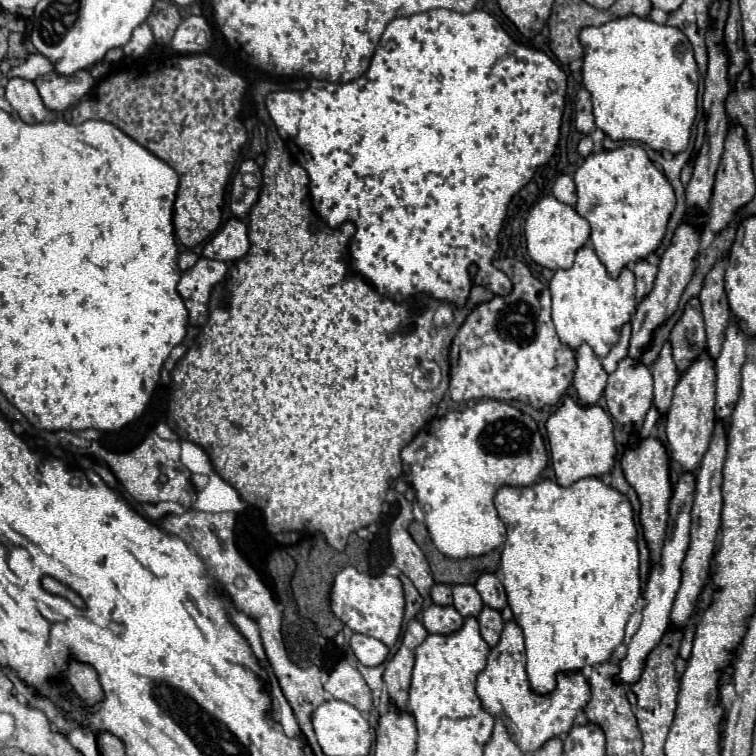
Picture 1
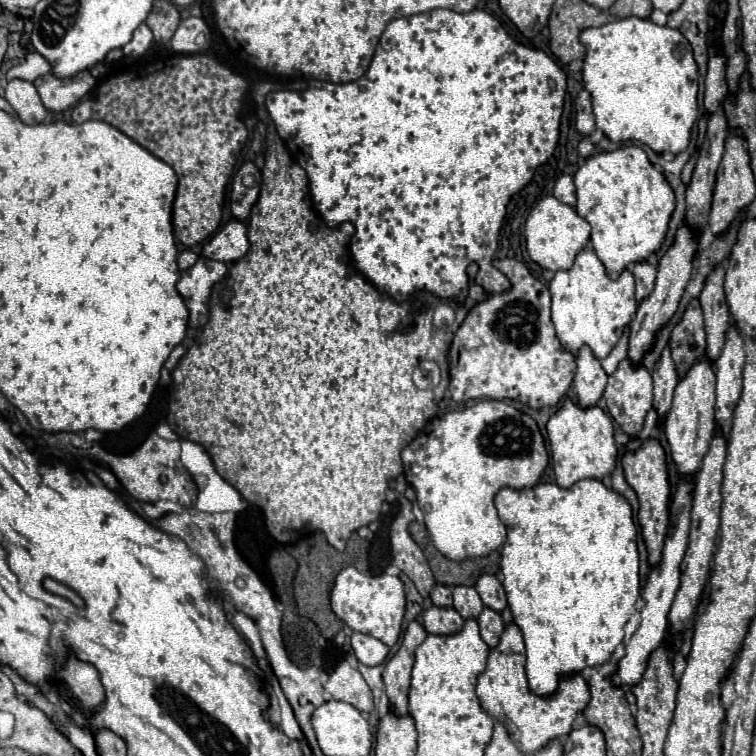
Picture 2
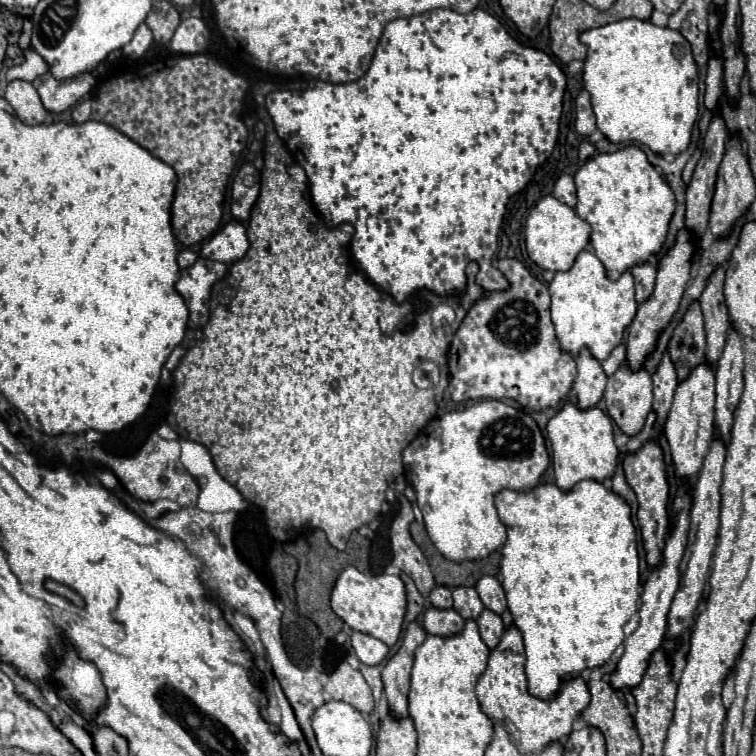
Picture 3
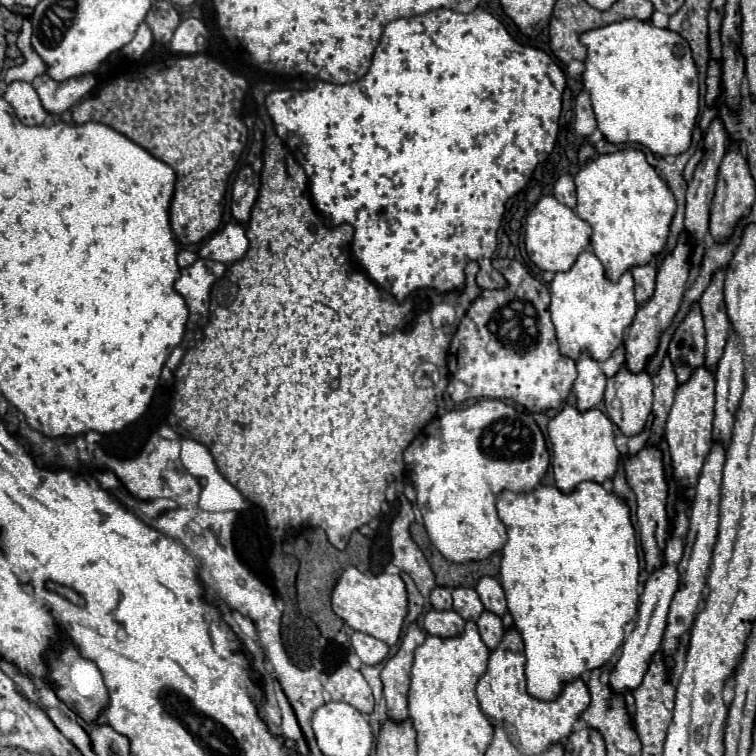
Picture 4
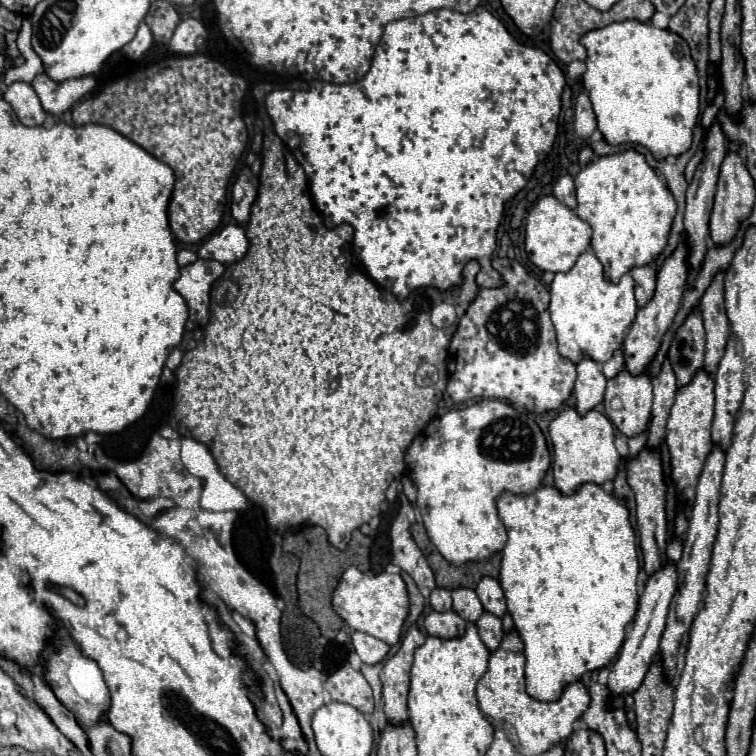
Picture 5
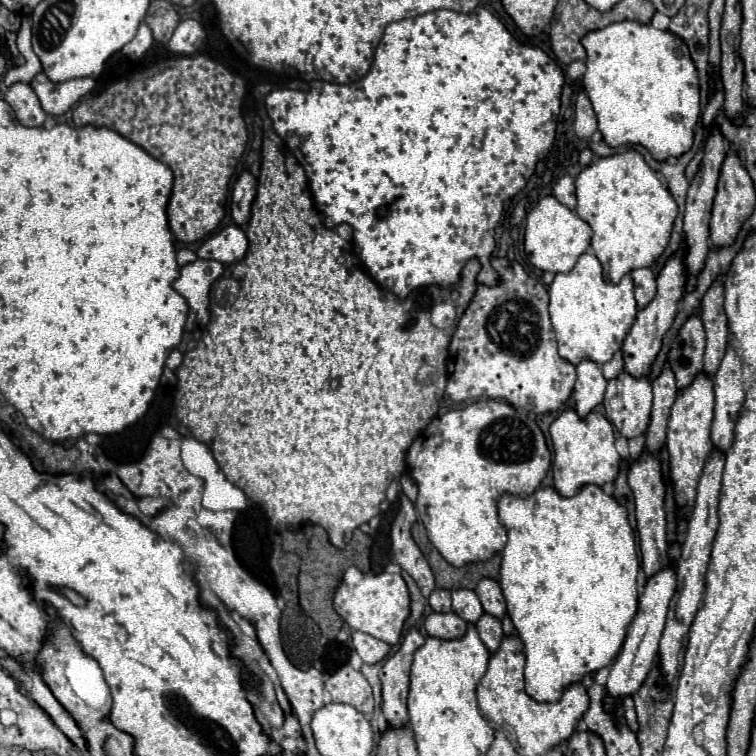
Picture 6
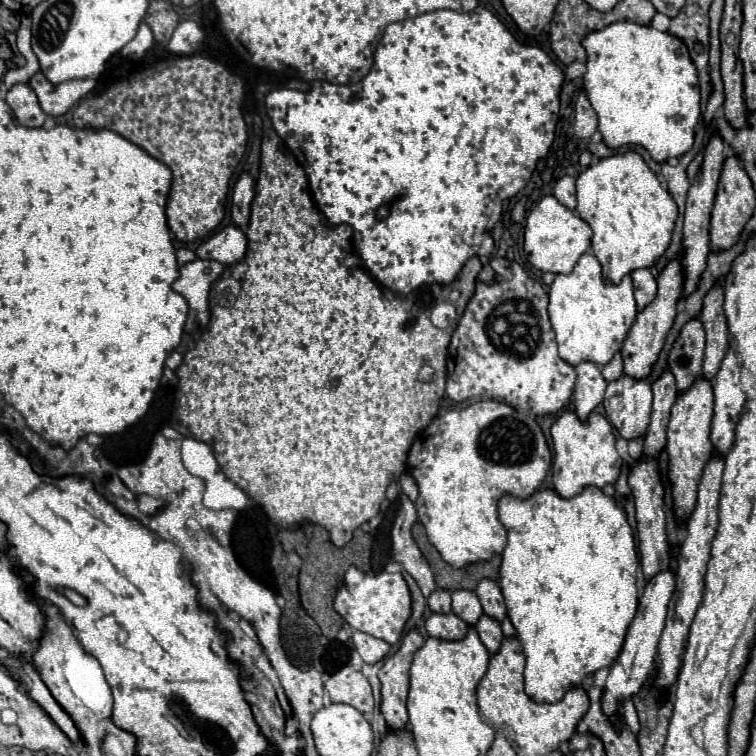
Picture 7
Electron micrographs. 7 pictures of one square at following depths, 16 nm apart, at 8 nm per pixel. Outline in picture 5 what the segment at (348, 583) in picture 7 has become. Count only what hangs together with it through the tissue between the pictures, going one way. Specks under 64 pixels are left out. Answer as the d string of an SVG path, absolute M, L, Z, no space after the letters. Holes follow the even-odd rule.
M350 566L342 574L332 594L332 608L352 630L370 634L386 642L388 646L394 646L400 640L402 624L404 624L404 618L408 616L408 592L400 574L387 572L379 574L360 572L358 568Z

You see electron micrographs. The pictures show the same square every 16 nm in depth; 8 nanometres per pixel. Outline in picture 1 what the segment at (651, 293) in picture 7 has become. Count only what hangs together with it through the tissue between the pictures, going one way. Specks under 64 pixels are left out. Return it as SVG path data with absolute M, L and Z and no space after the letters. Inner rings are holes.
M638 260L632 266L632 272L636 276L636 298L640 300L640 298L644 298L652 290L658 266L654 262L650 262L650 260Z

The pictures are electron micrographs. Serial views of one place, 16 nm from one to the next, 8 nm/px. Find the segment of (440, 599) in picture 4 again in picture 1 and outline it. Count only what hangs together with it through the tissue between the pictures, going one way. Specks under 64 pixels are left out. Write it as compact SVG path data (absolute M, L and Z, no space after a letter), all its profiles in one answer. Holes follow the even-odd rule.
M434 584L430 590L434 604L452 604L452 586L450 584Z

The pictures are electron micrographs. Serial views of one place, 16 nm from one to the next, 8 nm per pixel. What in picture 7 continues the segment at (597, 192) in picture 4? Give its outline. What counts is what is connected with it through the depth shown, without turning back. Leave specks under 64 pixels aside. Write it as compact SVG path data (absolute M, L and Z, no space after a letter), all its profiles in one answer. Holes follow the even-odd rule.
M626 152L626 154L614 154L608 158L600 158L594 164L590 164L586 170L580 172L576 178L576 198L578 206L576 212L582 220L586 220L594 232L592 236L592 252L602 264L602 276L604 280L618 284L622 276L630 274L636 268L650 268L668 248L674 220L678 216L676 202L672 200L670 192L662 186L658 176L648 168L644 158L638 152Z

